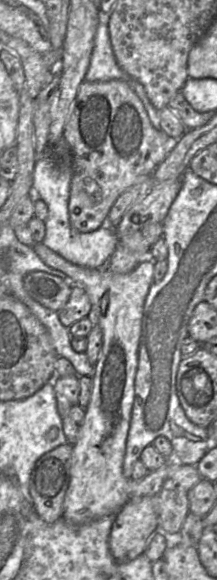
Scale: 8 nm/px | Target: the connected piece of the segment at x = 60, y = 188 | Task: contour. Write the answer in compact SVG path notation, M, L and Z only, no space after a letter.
M63 136L56 142L47 143L44 150L38 156L36 155L32 191L48 207L48 216L44 221L46 231L42 243L74 265L102 268L117 249L120 240L110 225L105 224L88 233L81 233L70 225L68 203L73 173L72 150Z

